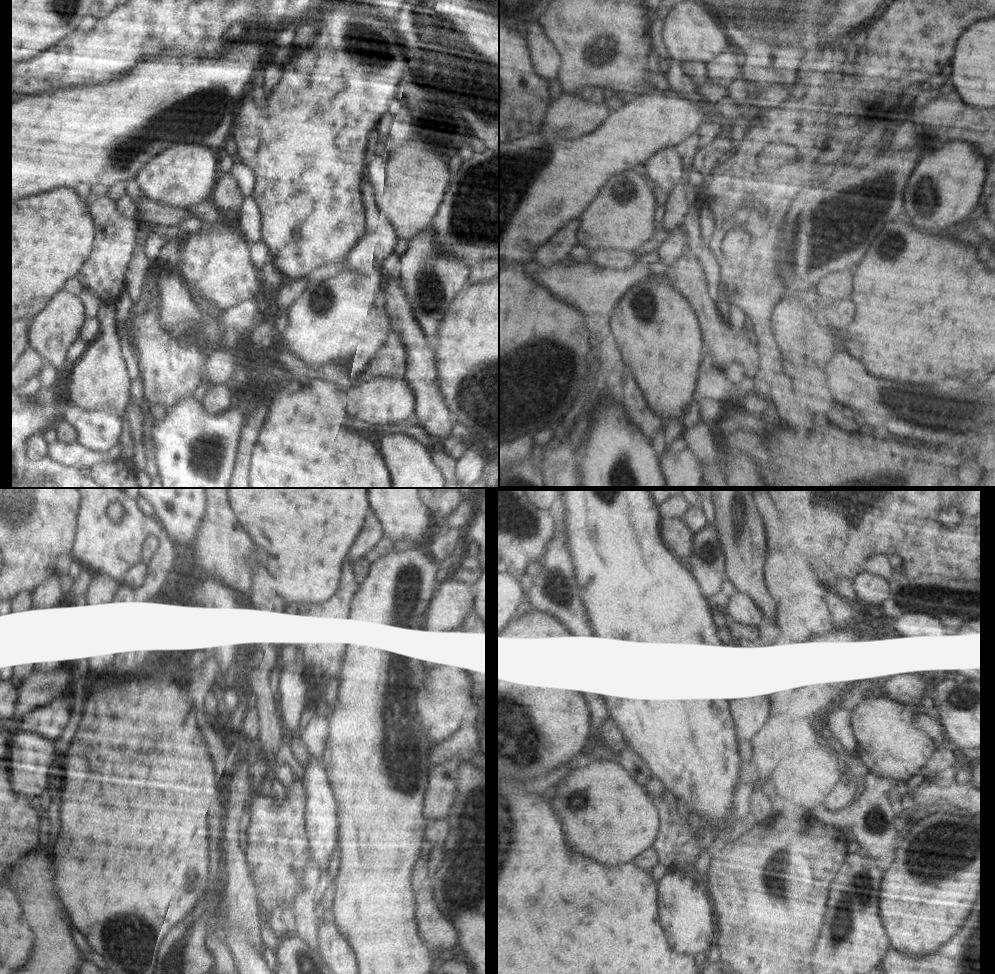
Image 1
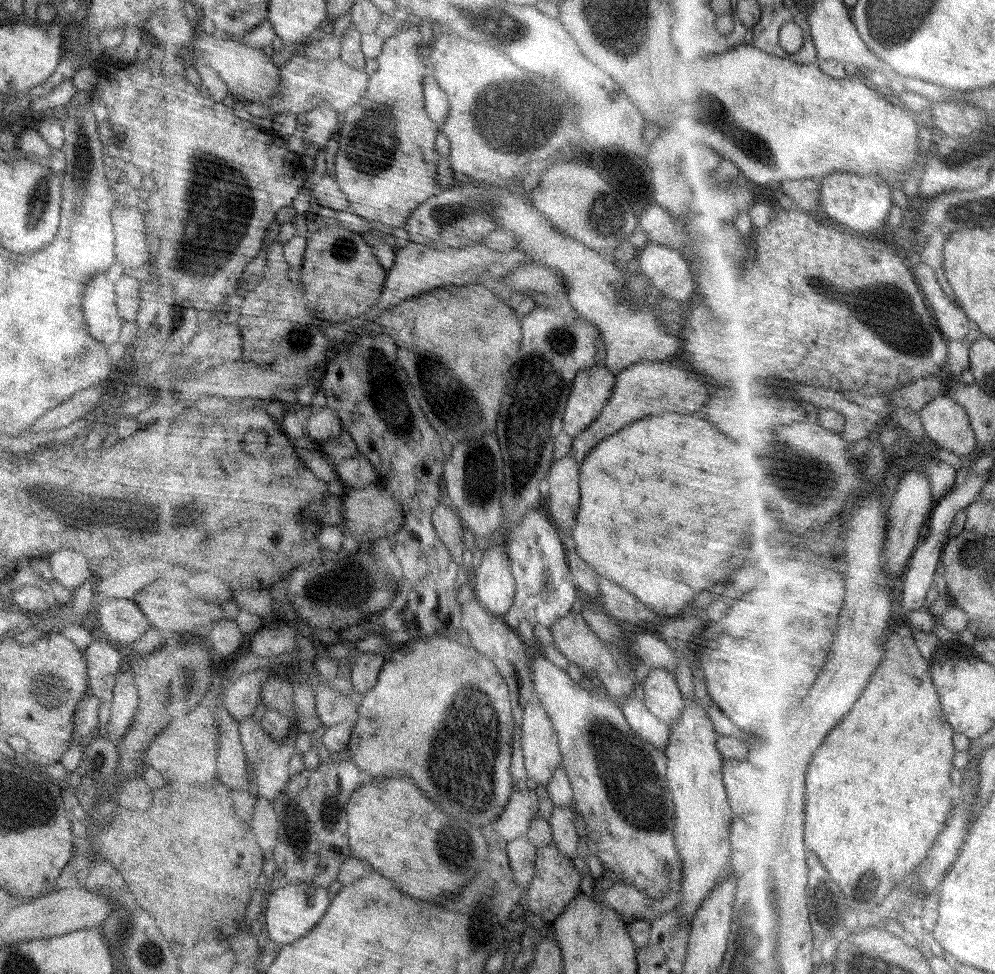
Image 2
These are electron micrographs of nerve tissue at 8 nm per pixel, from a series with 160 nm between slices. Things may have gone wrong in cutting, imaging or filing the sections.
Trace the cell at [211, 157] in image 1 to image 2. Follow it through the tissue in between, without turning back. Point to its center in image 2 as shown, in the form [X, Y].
[858, 204]

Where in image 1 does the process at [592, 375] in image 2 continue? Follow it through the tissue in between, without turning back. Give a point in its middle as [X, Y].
[381, 403]

